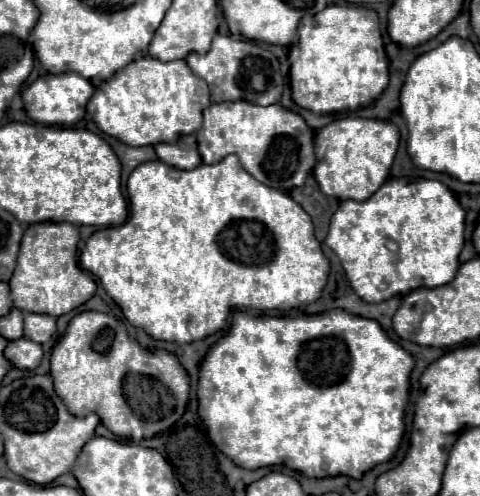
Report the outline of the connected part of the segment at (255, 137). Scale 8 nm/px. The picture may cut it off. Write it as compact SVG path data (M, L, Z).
M245 100L211 104L203 110L203 126L197 130L199 154L205 164L215 164L227 154L237 154L241 166L265 186L285 190L303 186L315 166L313 130L305 120L281 104L257 106Z

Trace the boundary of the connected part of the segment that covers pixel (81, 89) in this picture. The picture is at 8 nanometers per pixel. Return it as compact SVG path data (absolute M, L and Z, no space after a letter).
M63 72L63 74L41 74L21 96L25 112L31 120L49 126L71 126L83 118L85 104L89 102L93 92L95 88L87 78L83 78L77 72Z

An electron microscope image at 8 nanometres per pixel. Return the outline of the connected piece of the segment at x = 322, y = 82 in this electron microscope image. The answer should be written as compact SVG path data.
M327 6L317 14L305 14L298 27L299 40L289 48L290 87L297 106L315 114L355 112L373 104L389 84L389 61L375 10L361 6Z

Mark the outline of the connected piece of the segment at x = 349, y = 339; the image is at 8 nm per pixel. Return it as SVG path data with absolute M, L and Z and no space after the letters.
M327 310L321 314L305 314L297 318L289 316L253 316L249 312L235 312L233 322L229 332L215 342L199 370L199 388L197 388L197 398L199 398L199 416L207 426L207 434L211 442L227 454L237 466L241 468L263 468L263 466L275 466L283 464L291 470L299 470L309 478L327 478L327 476L351 476L351 478L361 478L367 470L371 470L375 464L381 464L389 460L403 438L403 412L405 404L409 398L409 376L413 370L413 358L409 352L405 352L397 342L393 342L385 330L369 318L353 316L347 314L345 310Z

